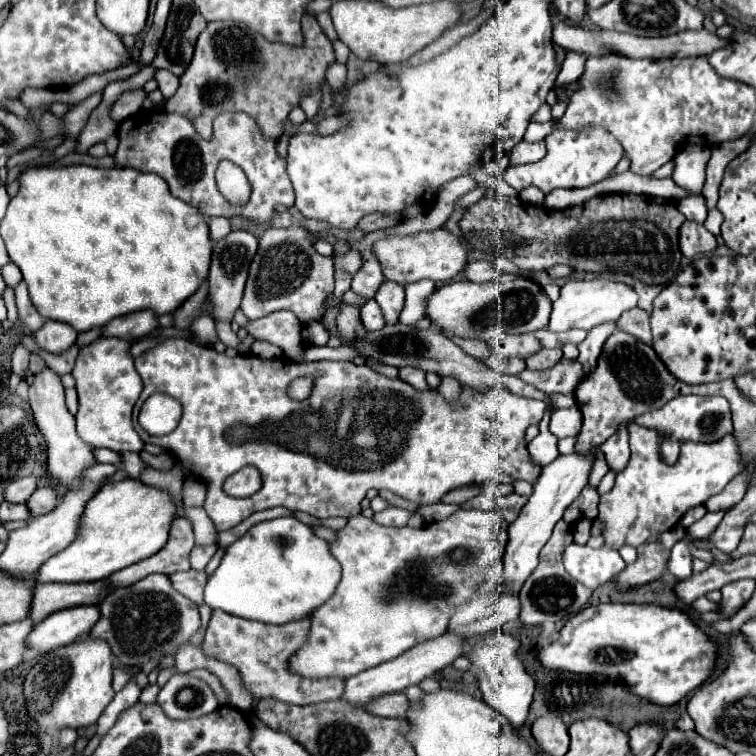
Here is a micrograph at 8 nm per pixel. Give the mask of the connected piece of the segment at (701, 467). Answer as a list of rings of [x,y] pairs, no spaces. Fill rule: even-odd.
[[[630,424],[628,430],[632,456],[628,466],[618,472],[614,488],[600,496],[596,516],[596,522],[602,526],[602,538],[606,546],[614,550],[620,550],[622,546],[638,548],[650,536],[670,530],[686,510],[704,504],[714,494],[720,494],[724,486],[742,470],[740,454],[732,434],[716,444],[684,442],[678,462],[668,466],[658,456],[660,436],[656,430],[648,430],[636,424]]]

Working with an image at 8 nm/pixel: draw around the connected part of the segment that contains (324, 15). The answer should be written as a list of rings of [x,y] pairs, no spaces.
[[[320,12],[320,14],[316,14],[316,18],[318,18],[320,28],[326,32],[326,36],[328,36],[330,40],[336,40],[336,30],[334,30],[334,26],[332,26],[330,12]]]

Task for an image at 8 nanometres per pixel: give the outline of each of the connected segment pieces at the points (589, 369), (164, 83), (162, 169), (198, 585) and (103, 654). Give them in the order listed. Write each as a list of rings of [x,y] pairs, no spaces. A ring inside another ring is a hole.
[[[608,322],[606,326],[596,326],[588,332],[586,340],[578,346],[578,350],[580,350],[578,362],[582,364],[582,370],[584,370],[586,376],[590,376],[596,370],[602,346],[604,346],[606,338],[614,332],[614,328],[616,328],[616,324],[612,324],[612,322]]]
[[[156,70],[154,80],[158,82],[158,88],[164,94],[164,98],[170,98],[174,94],[174,90],[178,88],[178,84],[180,84],[180,78],[172,76],[168,70]]]
[[[140,110],[132,118],[118,124],[120,146],[114,154],[118,168],[134,168],[140,172],[154,172],[166,180],[172,196],[182,198],[184,202],[202,210],[204,216],[240,216],[256,224],[270,224],[276,206],[294,206],[294,188],[286,174],[286,158],[278,154],[278,138],[268,138],[262,134],[256,120],[242,112],[222,112],[214,118],[214,138],[204,140],[194,124],[176,112],[166,110]],[[220,160],[230,160],[238,164],[250,184],[252,196],[246,206],[228,204],[216,188],[214,172]]]
[[[186,570],[186,572],[176,572],[170,576],[172,586],[176,586],[176,590],[180,590],[180,594],[184,594],[186,598],[190,598],[196,604],[202,604],[204,598],[204,586],[208,582],[208,574],[196,572],[196,570]]]
[[[80,638],[70,646],[42,656],[24,680],[24,698],[30,718],[46,732],[64,726],[80,728],[94,724],[116,694],[112,688],[112,662],[112,648],[102,638]]]

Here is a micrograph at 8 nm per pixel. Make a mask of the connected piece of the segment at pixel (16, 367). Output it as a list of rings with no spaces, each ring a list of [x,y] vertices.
[[[18,342],[12,350],[12,370],[22,378],[24,378],[24,372],[28,370],[28,360],[30,360],[30,350]]]

